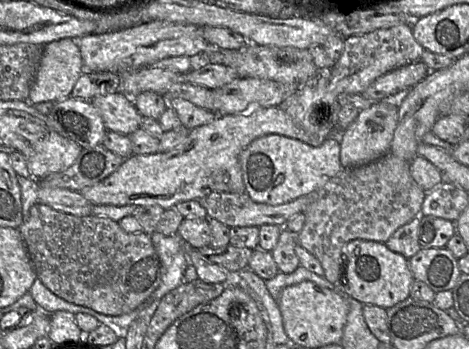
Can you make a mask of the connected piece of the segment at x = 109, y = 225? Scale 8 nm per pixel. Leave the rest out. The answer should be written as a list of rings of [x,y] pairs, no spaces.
[[[37,203],[23,217],[18,230],[37,277],[67,302],[119,316],[145,308],[161,283],[163,265],[150,235],[144,231],[127,233],[110,218],[75,216]]]

